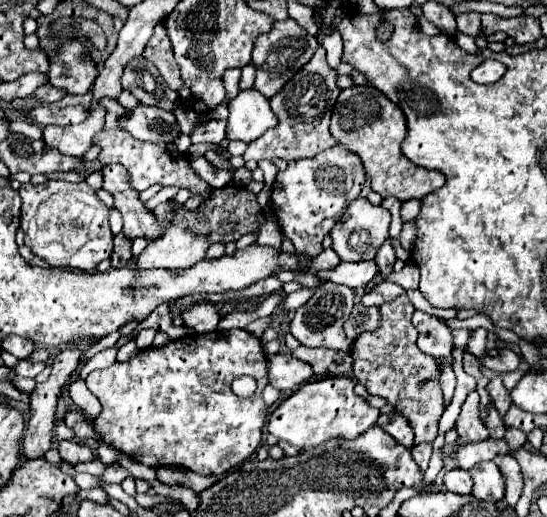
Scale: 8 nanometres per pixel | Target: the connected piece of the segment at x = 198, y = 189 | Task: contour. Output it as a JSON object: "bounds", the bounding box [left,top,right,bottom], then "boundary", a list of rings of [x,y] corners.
{"bounds":[94,98,214,202],"boundary":[[[102,98],[102,106],[106,108],[106,124],[104,130],[100,134],[94,136],[96,146],[100,146],[100,162],[102,164],[122,164],[130,176],[130,186],[134,190],[146,190],[152,184],[160,184],[160,186],[178,186],[178,188],[188,188],[190,196],[202,196],[202,202],[208,200],[214,192],[214,188],[210,188],[200,176],[194,174],[194,170],[190,168],[188,156],[178,152],[174,144],[154,144],[154,142],[142,142],[130,134],[126,134],[118,122],[120,118],[124,118],[130,110],[120,106],[116,100],[112,98]]]}

